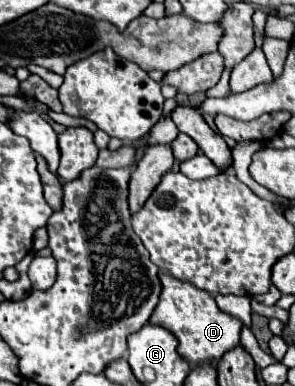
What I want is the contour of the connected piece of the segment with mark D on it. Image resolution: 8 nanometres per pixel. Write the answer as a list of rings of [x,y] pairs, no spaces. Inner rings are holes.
[[[160,274],[162,282],[162,294],[160,302],[150,316],[148,324],[162,326],[170,330],[178,338],[178,354],[194,368],[200,364],[212,364],[216,366],[220,358],[228,352],[240,346],[240,328],[242,322],[226,312],[222,312],[214,296],[206,294],[204,290],[198,290],[196,286],[190,286],[186,282],[178,282],[176,278],[170,278],[168,274]]]

